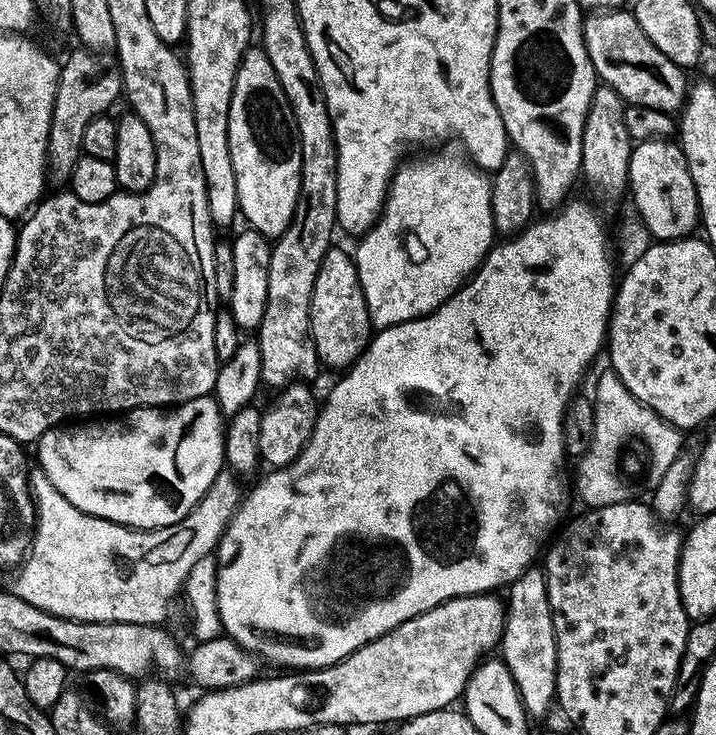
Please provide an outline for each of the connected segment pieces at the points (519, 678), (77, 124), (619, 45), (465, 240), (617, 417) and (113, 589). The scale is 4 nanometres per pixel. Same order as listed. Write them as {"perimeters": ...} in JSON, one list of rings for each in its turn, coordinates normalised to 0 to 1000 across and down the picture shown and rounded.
{"perimeters":[[[[758,771],[733,776],[716,795],[708,796],[708,805],[704,867],[696,882],[704,886],[701,897],[715,914],[732,962],[737,966],[760,963],[772,956],[777,944],[777,864]]],[[[122,63],[108,64],[108,71],[101,71],[96,73],[91,82],[87,82],[84,87],[84,105],[81,106],[81,117],[78,118],[78,132],[75,133],[75,150],[73,151],[73,165],[70,166],[70,182],[67,184],[67,231],[64,235],[66,244],[68,246],[73,245],[78,250],[78,253],[89,253],[96,249],[101,244],[101,238],[103,237],[103,226],[109,226],[109,220],[112,219],[112,214],[117,205],[117,200],[115,199],[115,186],[120,182],[120,171],[126,171],[126,166],[131,161],[137,161],[138,158],[147,156],[152,151],[151,146],[155,144],[156,140],[161,139],[162,135],[169,135],[170,121],[173,118],[173,102],[168,98],[168,88],[165,86],[163,78],[161,75],[152,73],[145,68],[130,68]]],[[[877,14],[821,19],[816,24],[816,56],[834,105],[863,122],[873,143],[908,144],[908,150],[948,154],[964,118],[957,94],[948,93],[891,35],[887,20]]],[[[598,212],[554,229],[542,254],[536,287],[525,298],[524,307],[501,322],[499,332],[503,333],[494,341],[494,352],[521,448],[582,435],[606,423],[613,414],[622,414],[687,341],[687,246],[663,223],[642,212]]],[[[846,501],[834,514],[825,547],[830,569],[828,599],[820,615],[807,626],[810,649],[804,653],[804,669],[810,673],[816,688],[830,693],[844,686],[869,684],[884,679],[885,671],[877,665],[876,656],[863,648],[870,614],[867,604],[874,599],[888,597],[902,605],[912,631],[909,649],[912,654],[922,653],[925,645],[930,645],[936,629],[941,629],[948,615],[957,614],[958,604],[955,604],[957,589],[951,584],[939,581],[919,563],[891,548],[869,525],[867,517],[853,501]]],[[[54,639],[42,648],[45,679],[50,683],[50,721],[45,732],[45,744],[27,769],[22,790],[14,796],[25,814],[35,815],[53,830],[85,838],[87,842],[117,845],[120,848],[230,848],[235,826],[246,810],[251,811],[261,782],[270,774],[277,759],[297,755],[310,727],[318,720],[324,701],[335,690],[337,654],[328,642],[309,639],[302,646],[293,667],[265,694],[260,705],[230,718],[177,718],[175,713],[161,713],[135,702],[120,699],[103,690],[82,667]]]]}

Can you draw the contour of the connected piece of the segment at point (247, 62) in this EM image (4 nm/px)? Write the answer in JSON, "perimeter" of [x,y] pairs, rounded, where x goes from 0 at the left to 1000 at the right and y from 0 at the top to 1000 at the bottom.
{"perimeter":[[[348,64],[330,97],[318,186],[332,248],[334,293],[346,298],[345,309],[369,321],[392,321],[399,307],[405,307],[416,275],[422,210],[413,162],[367,64]]]}

